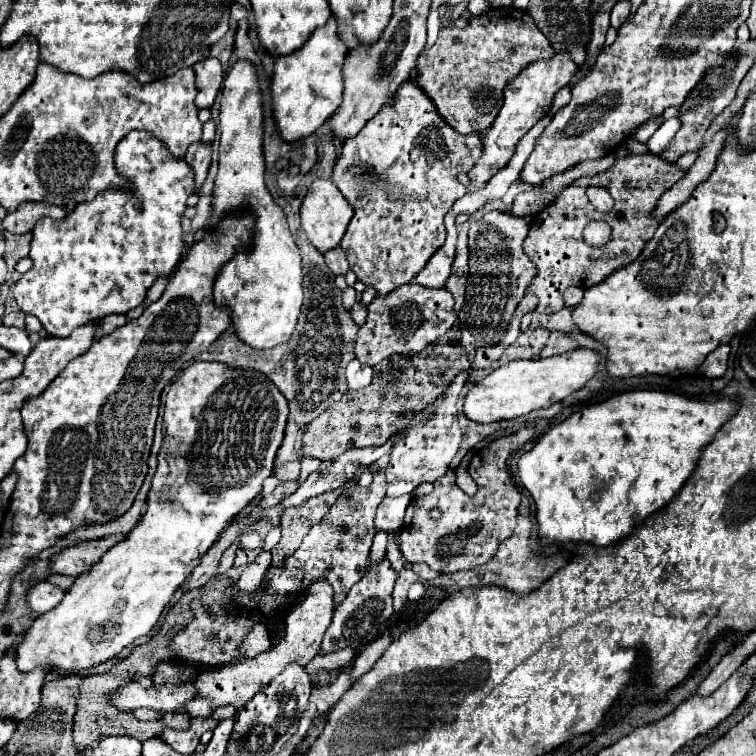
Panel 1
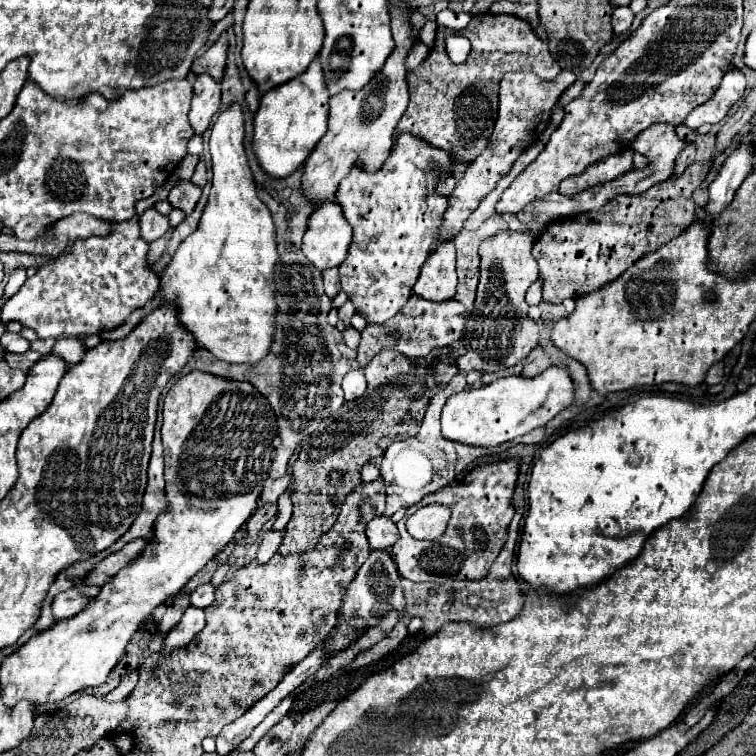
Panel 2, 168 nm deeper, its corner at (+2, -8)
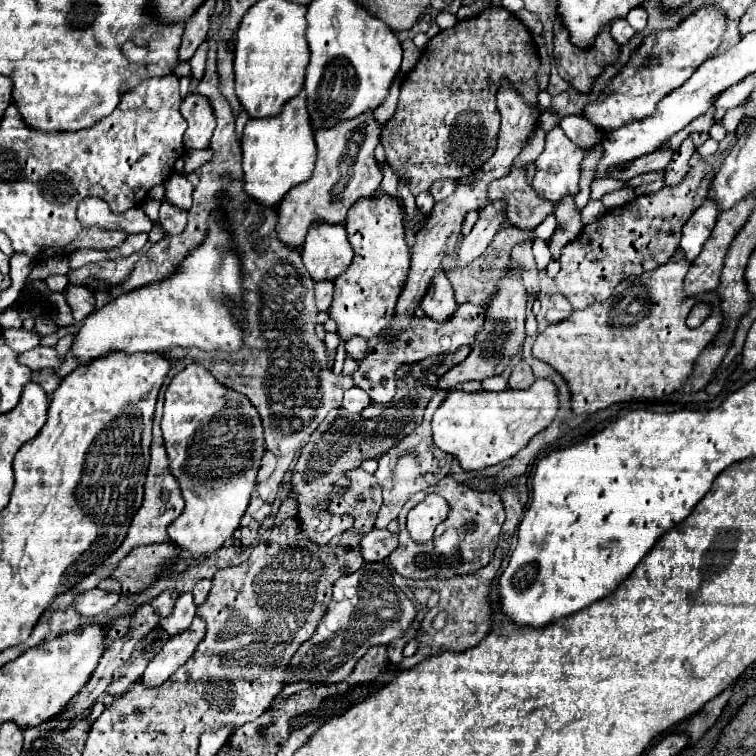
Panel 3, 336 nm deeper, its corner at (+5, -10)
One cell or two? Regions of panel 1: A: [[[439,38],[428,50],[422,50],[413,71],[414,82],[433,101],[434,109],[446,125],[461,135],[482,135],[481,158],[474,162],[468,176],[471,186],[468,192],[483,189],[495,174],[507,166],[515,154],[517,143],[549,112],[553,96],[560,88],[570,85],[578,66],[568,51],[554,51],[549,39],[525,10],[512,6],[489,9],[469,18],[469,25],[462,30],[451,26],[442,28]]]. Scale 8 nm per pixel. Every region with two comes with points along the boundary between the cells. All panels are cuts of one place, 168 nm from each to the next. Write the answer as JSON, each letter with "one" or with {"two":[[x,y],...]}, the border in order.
{"A":{"two":[[556,53],[547,59],[530,62],[504,87],[501,107],[490,126],[481,134]]}}

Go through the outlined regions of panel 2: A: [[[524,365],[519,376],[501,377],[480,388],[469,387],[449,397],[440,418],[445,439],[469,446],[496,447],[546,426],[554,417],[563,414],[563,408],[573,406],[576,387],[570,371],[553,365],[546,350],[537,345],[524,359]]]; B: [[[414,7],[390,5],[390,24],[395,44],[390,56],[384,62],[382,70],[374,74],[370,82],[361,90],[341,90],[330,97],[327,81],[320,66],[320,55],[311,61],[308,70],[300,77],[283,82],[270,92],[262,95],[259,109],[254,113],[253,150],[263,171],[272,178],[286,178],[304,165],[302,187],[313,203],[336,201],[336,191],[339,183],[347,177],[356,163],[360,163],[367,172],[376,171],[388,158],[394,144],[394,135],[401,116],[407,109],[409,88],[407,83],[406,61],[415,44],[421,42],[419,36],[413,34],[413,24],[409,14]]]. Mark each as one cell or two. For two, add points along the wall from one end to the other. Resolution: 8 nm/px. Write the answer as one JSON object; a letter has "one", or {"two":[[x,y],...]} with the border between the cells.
{"A":{"two":[[552,365],[532,376],[521,373]]},"B":{"two":[[330,97],[328,100],[326,130],[306,157],[304,164]]}}

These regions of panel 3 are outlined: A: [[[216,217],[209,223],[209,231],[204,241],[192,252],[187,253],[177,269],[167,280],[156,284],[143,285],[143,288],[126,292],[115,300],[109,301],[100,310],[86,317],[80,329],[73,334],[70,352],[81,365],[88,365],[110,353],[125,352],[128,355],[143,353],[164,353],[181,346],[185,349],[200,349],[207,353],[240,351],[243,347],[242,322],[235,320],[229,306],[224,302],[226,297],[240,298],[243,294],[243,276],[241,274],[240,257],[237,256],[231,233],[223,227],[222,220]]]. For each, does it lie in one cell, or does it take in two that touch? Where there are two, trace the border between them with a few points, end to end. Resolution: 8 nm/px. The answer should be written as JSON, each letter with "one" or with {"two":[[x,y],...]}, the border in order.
{"A":"one"}

